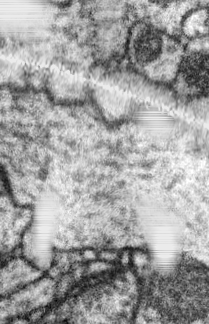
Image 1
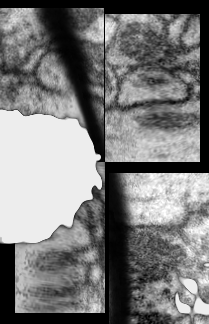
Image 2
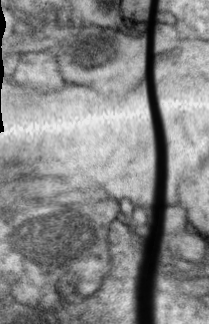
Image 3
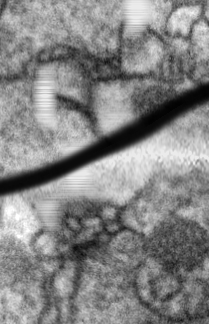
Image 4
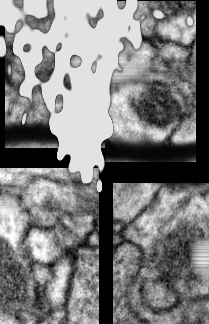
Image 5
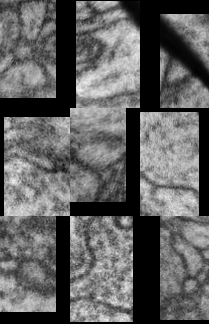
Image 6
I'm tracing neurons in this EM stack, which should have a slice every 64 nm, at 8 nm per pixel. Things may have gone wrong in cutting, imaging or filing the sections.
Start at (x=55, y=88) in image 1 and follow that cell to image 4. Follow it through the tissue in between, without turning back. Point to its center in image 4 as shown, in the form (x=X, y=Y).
(x=67, y=78)

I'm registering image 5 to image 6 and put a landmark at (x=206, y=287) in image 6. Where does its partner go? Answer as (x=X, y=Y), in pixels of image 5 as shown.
(x=42, y=313)

